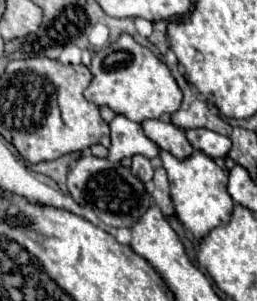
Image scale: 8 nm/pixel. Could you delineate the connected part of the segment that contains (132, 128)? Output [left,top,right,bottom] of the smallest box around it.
[108,115,158,163]

